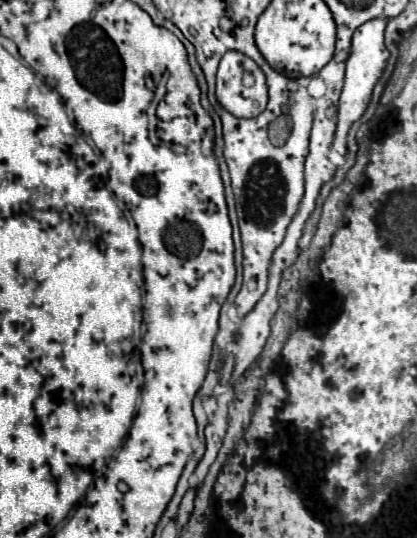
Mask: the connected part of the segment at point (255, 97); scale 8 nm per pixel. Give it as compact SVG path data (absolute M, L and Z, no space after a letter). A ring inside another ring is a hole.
M227 52L221 58L217 72L217 100L237 118L257 118L267 108L265 74L251 58L237 52ZM245 72L255 78L253 86L243 84Z

